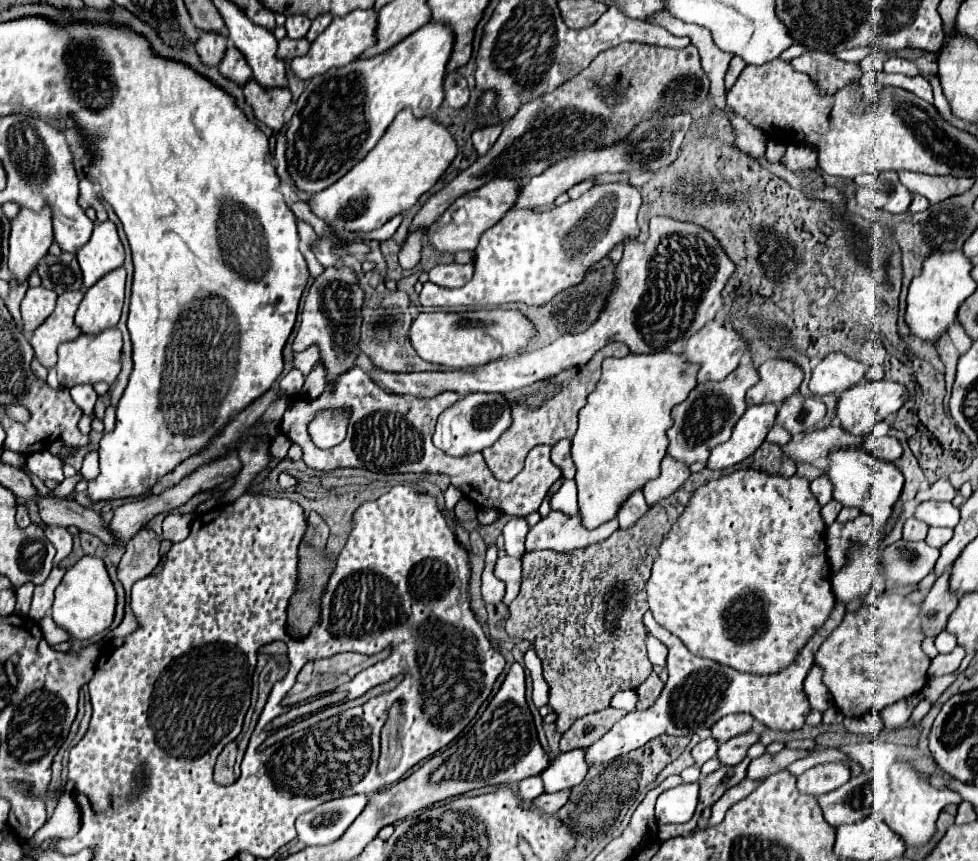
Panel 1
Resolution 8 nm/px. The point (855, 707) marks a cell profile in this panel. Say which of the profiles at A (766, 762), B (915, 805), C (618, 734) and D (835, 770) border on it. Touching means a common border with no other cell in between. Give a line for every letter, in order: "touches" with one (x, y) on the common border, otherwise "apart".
A: apart
B: apart
C: touches (827, 637)
D: apart

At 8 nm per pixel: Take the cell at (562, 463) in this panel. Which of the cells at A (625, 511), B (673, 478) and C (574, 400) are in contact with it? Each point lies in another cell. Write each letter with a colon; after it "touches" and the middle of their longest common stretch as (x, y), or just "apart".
A: apart
B: apart
C: touches (560, 440)

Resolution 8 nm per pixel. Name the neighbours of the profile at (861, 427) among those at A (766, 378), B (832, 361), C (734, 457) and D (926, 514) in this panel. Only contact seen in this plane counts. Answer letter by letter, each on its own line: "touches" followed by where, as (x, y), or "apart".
A: apart
B: touches (853, 385)
C: apart
D: apart

